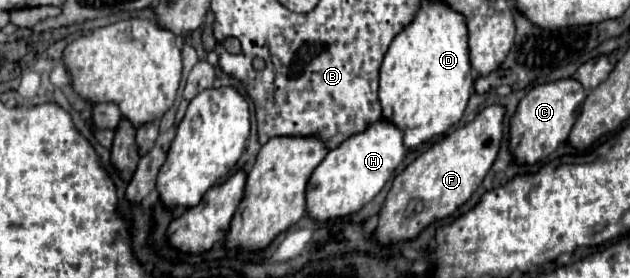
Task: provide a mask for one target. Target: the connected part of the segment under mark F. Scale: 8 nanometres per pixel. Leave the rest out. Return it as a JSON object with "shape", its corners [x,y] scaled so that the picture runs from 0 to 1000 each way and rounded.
{"shape":[[[778,378],[765,392],[752,435],[705,486],[667,550],[635,629],[629,629],[603,759],[597,860],[610,881],[657,860],[676,809],[692,788],[714,781],[733,730],[740,730],[787,579],[800,486],[800,414],[800,378]]]}

